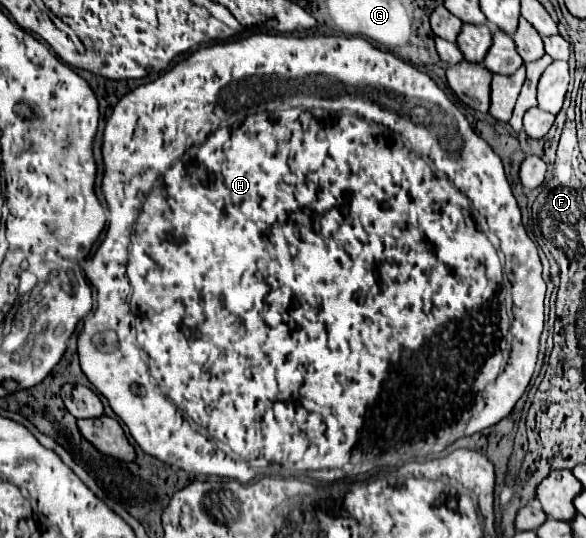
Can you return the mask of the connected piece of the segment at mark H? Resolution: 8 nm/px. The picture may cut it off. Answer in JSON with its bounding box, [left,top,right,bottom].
[78,33,546,483]

